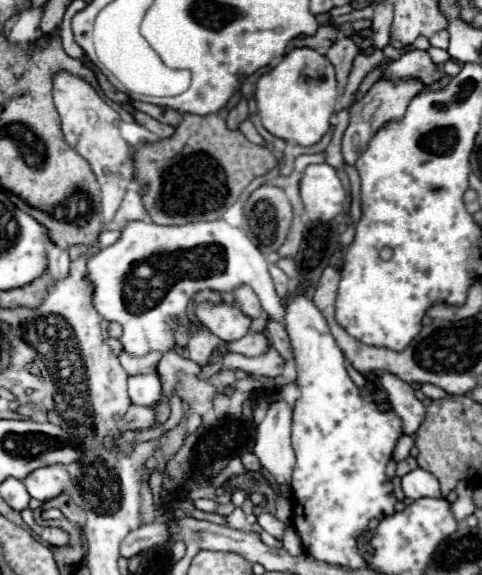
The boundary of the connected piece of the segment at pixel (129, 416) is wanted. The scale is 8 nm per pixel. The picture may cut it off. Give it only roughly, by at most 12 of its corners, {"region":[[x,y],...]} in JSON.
{"region":[[131,404],[121,426],[151,428],[157,406]]}

